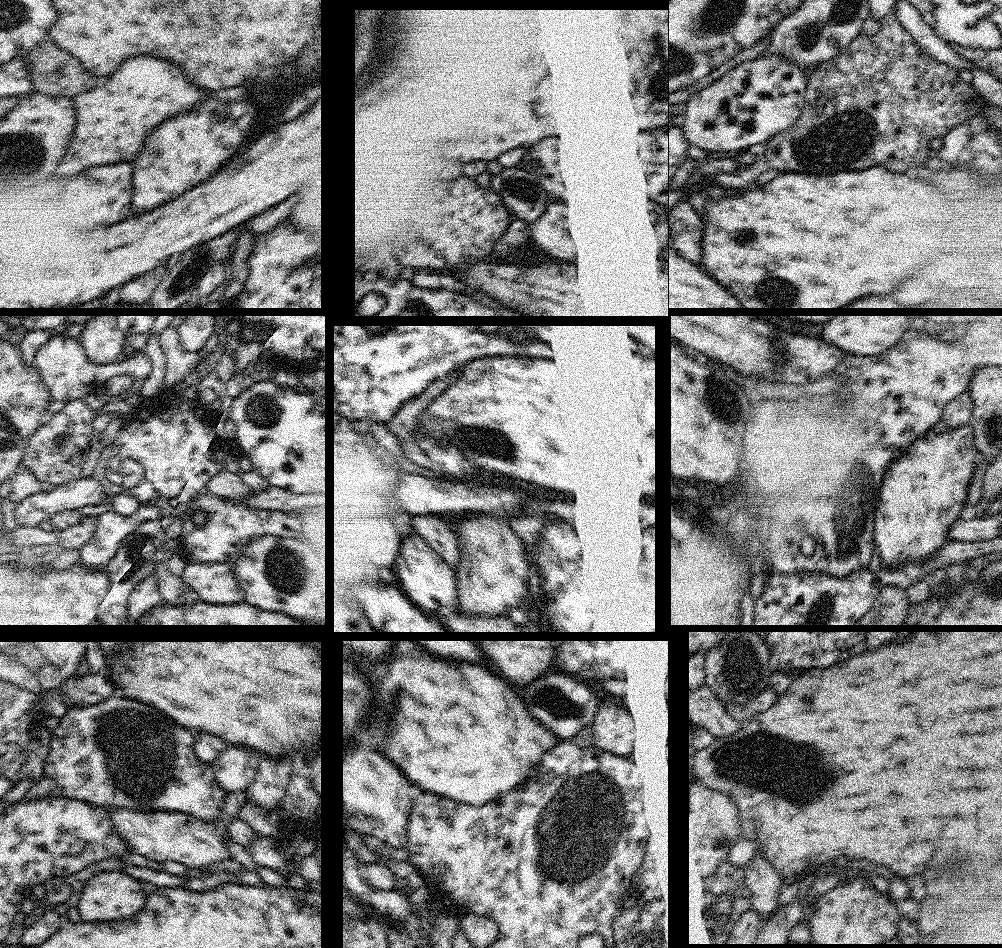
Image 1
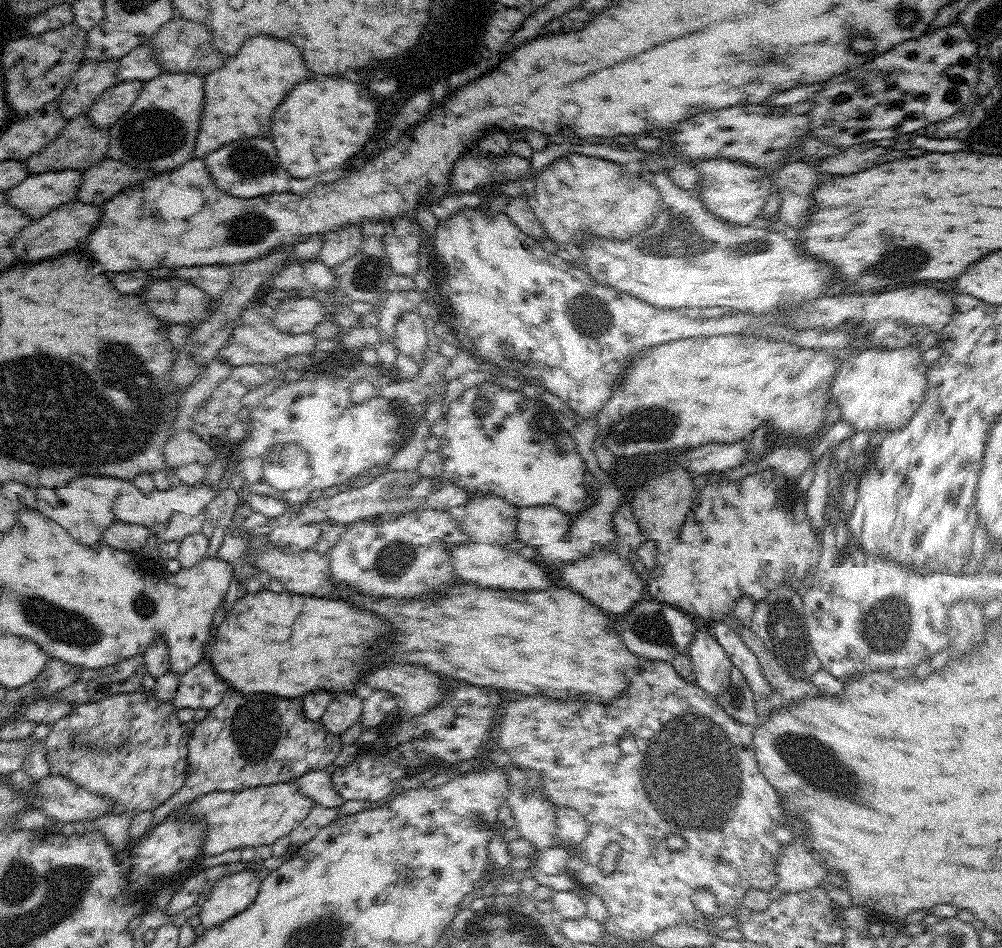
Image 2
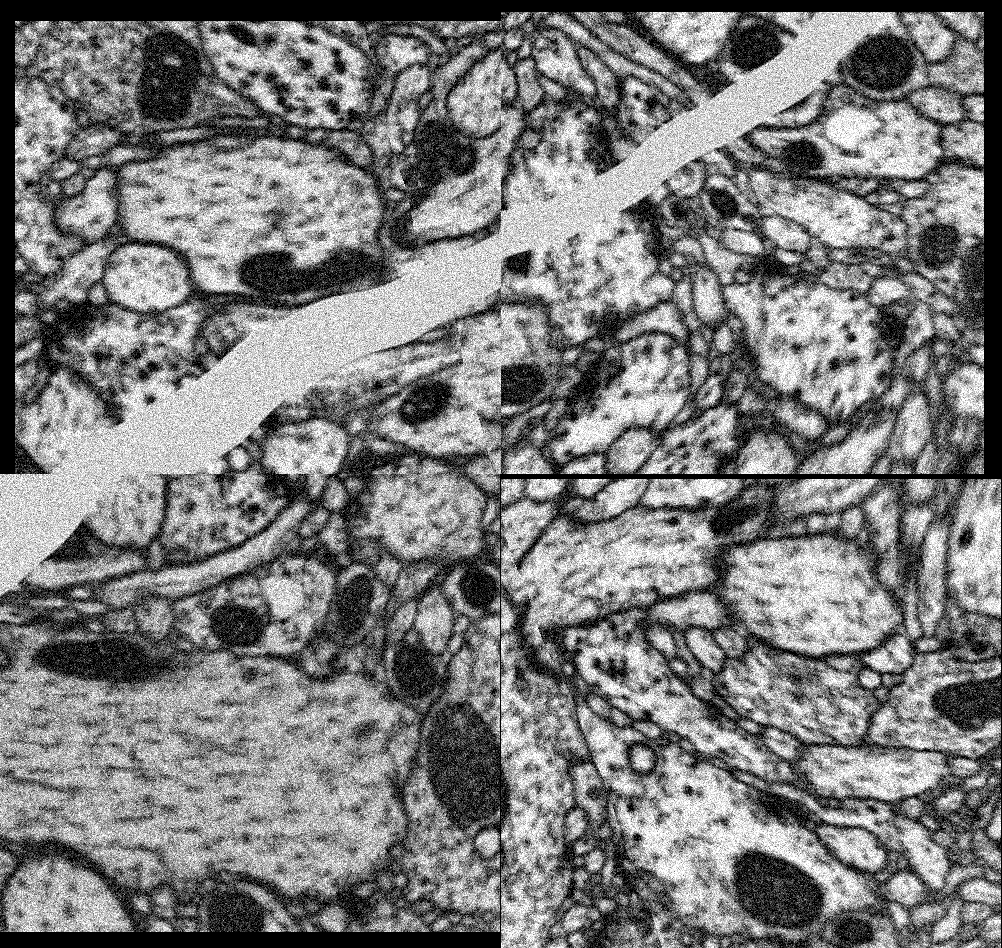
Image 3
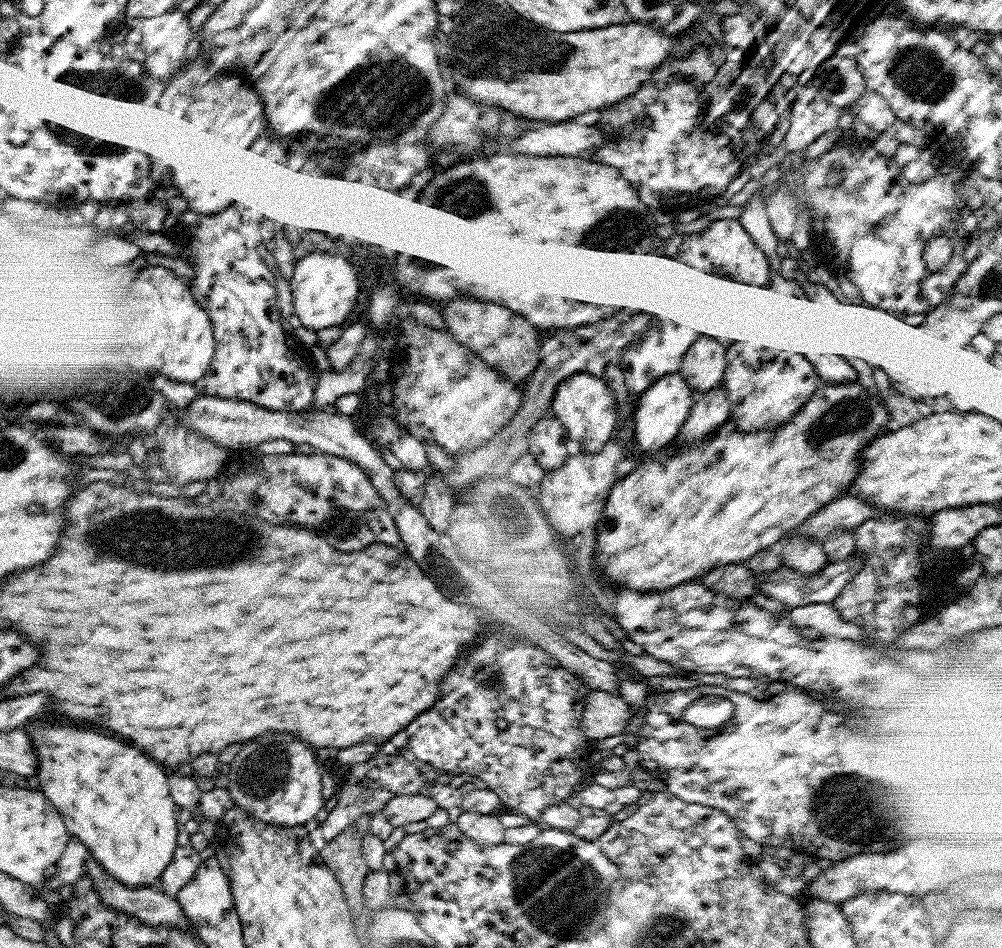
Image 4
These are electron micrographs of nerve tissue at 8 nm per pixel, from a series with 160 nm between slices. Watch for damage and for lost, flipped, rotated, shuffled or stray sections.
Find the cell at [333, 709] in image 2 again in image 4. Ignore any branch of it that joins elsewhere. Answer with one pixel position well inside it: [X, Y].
[800, 553]

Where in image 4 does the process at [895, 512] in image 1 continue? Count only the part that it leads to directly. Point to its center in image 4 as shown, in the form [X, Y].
[160, 326]

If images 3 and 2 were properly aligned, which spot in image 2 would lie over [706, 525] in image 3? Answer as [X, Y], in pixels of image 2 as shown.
[355, 580]

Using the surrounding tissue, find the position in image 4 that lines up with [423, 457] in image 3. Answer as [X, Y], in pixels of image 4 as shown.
[427, 322]

